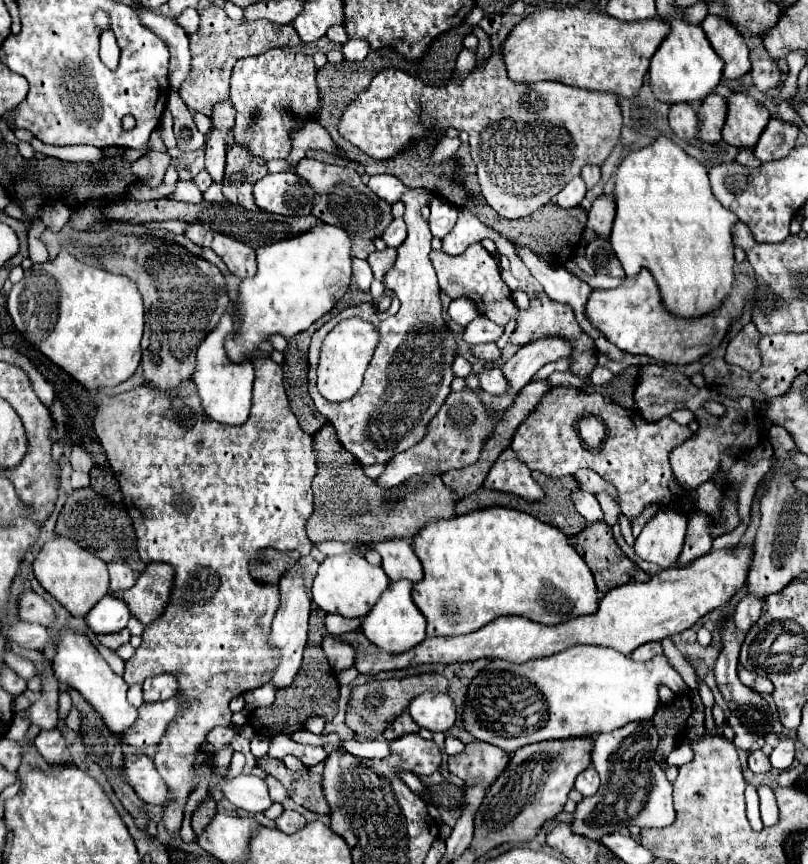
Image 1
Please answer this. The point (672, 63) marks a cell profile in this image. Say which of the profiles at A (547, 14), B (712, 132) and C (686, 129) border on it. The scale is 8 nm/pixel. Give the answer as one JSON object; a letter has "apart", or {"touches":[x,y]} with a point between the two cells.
{"A":{"touches":[660,42]},"B":{"touches":[705,97]},"C":{"touches":[681,103]}}

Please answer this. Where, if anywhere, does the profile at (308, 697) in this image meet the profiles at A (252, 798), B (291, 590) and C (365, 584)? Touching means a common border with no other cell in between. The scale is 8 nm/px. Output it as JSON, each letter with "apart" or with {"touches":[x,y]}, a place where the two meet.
{"A":"apart","B":{"touches":[303,651]},"C":{"touches":[321,608]}}

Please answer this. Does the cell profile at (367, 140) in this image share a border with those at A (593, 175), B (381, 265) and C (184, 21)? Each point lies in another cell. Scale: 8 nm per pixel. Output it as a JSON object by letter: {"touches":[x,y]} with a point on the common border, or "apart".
{"A":{"touches":[587,165]},"B":"apart","C":"apart"}

